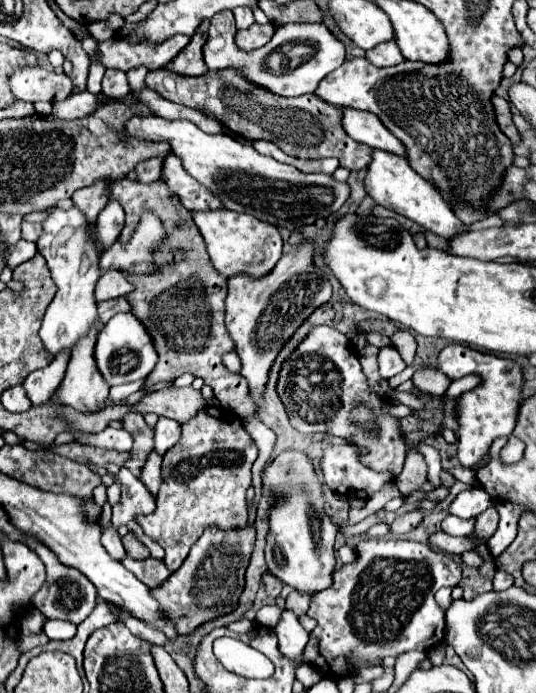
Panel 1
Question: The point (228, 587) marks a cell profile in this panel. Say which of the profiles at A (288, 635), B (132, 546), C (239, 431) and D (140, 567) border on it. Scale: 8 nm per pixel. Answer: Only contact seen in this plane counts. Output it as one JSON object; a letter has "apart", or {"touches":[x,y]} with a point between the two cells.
{"A":"apart","B":"apart","C":{"touches":[202,534]},"D":{"touches":[164,581]}}

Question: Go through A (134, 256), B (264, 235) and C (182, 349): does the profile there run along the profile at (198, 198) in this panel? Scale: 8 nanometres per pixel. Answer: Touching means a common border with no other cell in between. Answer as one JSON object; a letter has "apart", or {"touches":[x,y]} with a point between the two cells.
{"A":"apart","B":{"touches":[206,209]},"C":{"touches":[175,195]}}

